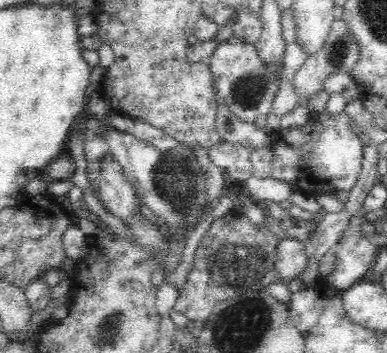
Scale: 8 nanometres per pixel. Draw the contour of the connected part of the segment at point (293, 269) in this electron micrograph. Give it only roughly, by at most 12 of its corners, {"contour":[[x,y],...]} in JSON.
{"contour":[[282,240],[275,255],[281,282],[292,282],[306,270],[300,241]]}

